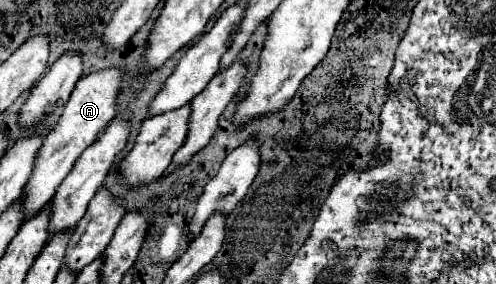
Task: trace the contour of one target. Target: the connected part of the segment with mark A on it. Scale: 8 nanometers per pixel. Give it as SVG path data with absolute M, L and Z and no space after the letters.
M104 69L98 73L86 75L76 83L76 89L72 91L72 97L68 99L68 105L64 107L64 113L62 113L58 125L44 137L44 143L36 153L32 175L22 189L20 203L24 209L26 221L30 217L34 217L36 213L40 213L48 205L48 201L56 193L56 187L70 173L70 169L72 169L74 161L80 157L80 153L96 141L98 133L116 115L116 95L120 91L120 77L122 77L122 73L118 69Z

